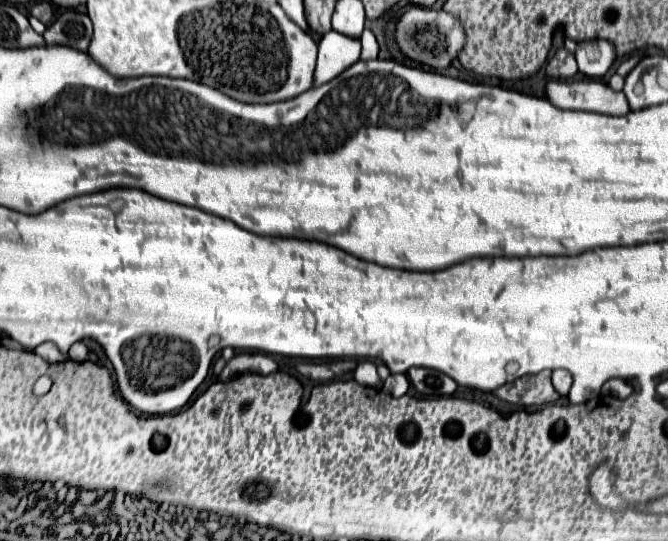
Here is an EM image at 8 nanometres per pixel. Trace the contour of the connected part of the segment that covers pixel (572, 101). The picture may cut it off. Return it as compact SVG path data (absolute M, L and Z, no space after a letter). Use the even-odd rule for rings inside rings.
M547 81L547 99L559 109L583 109L605 115L627 115L625 93L615 93L599 81Z

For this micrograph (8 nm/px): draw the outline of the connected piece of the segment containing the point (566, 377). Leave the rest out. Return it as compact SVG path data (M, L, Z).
M555 369L555 371L553 371L553 387L557 389L559 395L565 397L567 391L571 389L571 383L573 383L571 373L567 373L565 369Z

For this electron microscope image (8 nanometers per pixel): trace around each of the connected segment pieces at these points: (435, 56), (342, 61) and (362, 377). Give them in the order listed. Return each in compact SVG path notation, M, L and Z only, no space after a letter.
M409 7L403 17L399 19L397 25L397 43L401 51L423 65L429 65L433 69L447 69L451 61L457 57L457 53L463 47L463 27L459 25L453 15L445 11L435 11L435 9L421 9L421 7Z
M335 31L325 33L323 39L319 41L319 57L313 77L313 87L329 83L343 69L357 63L359 53L361 53L359 39L347 39L345 35L339 35Z
M361 361L355 369L355 381L365 385L365 387L375 387L379 389L381 383L379 383L379 375L377 375L377 369L375 369L375 363L371 361Z

